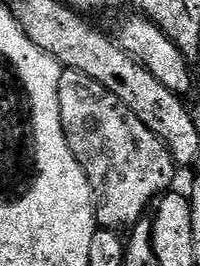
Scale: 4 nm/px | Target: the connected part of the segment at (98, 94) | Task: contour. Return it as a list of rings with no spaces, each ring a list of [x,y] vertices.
[[[66,68],[59,78],[59,114],[63,118],[63,134],[67,138],[67,146],[71,146],[71,154],[83,166],[93,191],[93,214],[102,228],[129,230],[142,223],[145,211],[162,194],[174,187],[173,179],[179,172],[179,165],[173,161],[173,155],[167,150],[158,136],[127,107],[107,86],[99,86],[95,78],[87,78],[87,74],[79,74],[73,68]]]

